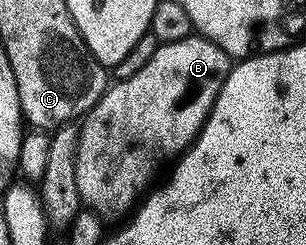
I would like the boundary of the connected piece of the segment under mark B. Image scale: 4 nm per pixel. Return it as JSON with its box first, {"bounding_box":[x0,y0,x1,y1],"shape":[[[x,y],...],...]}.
{"bounding_box":[75,36,233,220],"shape":[[[202,36],[165,42],[154,48],[156,50],[136,74],[108,85],[101,100],[97,100],[97,104],[81,122],[75,161],[79,201],[104,220],[115,218],[118,214],[126,215],[148,193],[149,187],[156,181],[155,173],[191,147],[195,137],[203,130],[205,120],[233,65],[228,54]]]}

